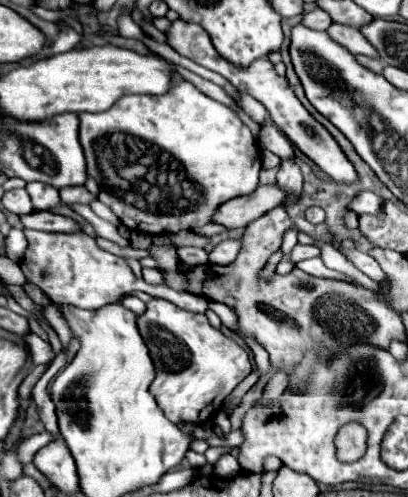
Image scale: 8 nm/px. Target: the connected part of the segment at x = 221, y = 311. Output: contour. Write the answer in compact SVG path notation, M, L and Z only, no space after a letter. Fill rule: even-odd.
M211 302L209 308L221 318L221 322L223 322L229 330L233 330L233 326L235 326L235 322L237 322L237 316L235 316L231 310L227 310L223 304L217 304L217 302Z

